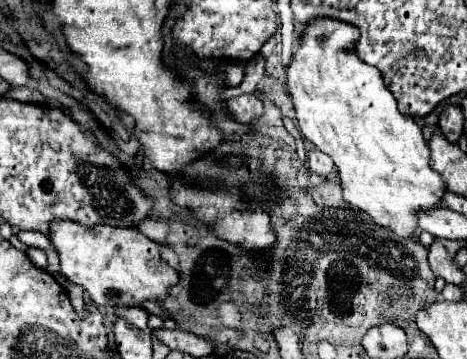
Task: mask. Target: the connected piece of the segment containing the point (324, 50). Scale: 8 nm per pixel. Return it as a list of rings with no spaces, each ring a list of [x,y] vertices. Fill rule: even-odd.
[[[319,16],[319,18],[313,18],[299,34],[299,46],[297,46],[297,52],[293,54],[289,66],[287,66],[287,90],[291,94],[291,100],[293,100],[293,106],[295,106],[295,112],[297,112],[297,122],[299,122],[299,128],[303,132],[303,136],[313,142],[319,150],[323,150],[325,154],[329,154],[335,162],[335,166],[339,168],[339,178],[341,178],[341,186],[343,186],[343,198],[353,206],[353,208],[359,208],[363,212],[367,212],[375,224],[379,226],[387,226],[389,230],[393,230],[397,236],[403,236],[403,238],[409,238],[415,234],[417,230],[417,218],[415,218],[415,212],[417,210],[425,210],[425,208],[437,208],[441,206],[441,196],[443,192],[447,190],[441,176],[429,166],[429,148],[427,148],[427,142],[421,134],[421,128],[417,126],[417,122],[405,114],[399,112],[397,108],[397,102],[393,98],[393,94],[387,90],[385,82],[383,82],[383,76],[379,72],[379,68],[371,66],[371,64],[365,64],[359,56],[357,56],[357,50],[355,50],[355,42],[359,38],[359,28],[349,24],[349,22],[343,22],[343,20],[337,20],[337,18],[325,18],[325,16]]]

